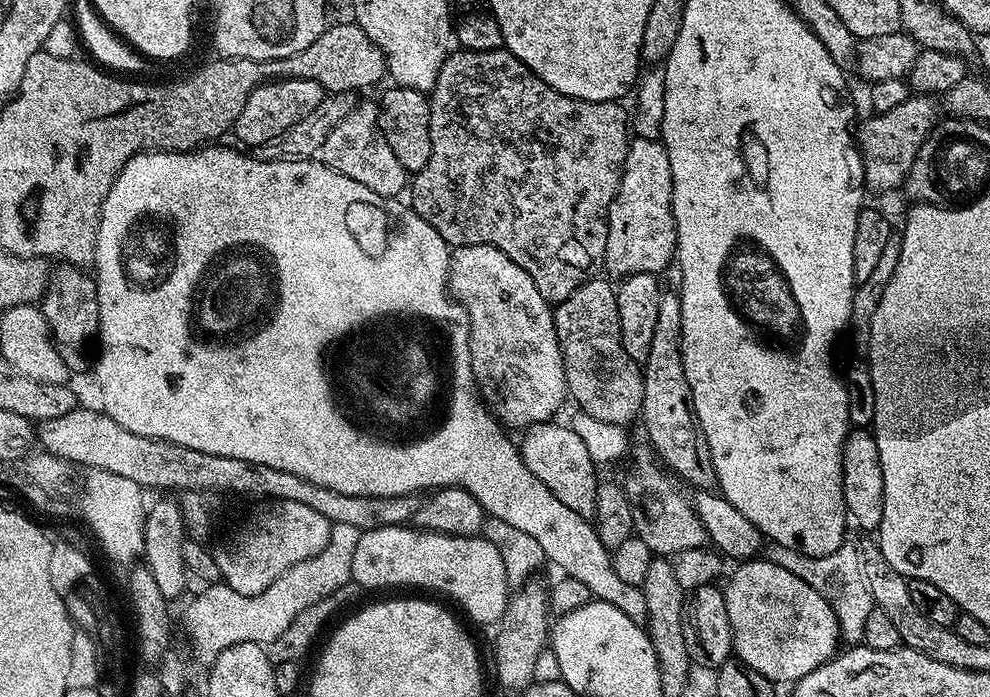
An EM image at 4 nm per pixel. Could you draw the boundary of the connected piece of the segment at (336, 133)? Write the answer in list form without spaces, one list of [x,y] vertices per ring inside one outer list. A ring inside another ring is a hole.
[[[357,102],[354,110],[346,114],[330,130],[326,142],[321,146],[318,156],[328,168],[333,168],[338,174],[346,174],[346,178],[354,178],[354,182],[362,182],[366,190],[374,190],[379,196],[399,197],[400,191],[407,189],[410,184],[410,173],[394,158],[394,150],[390,150],[390,142],[380,133],[378,122],[379,107],[375,103],[364,104]]]

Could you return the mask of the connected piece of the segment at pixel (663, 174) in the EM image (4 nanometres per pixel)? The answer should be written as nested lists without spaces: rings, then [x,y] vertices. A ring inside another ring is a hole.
[[[636,136],[629,143],[624,173],[608,211],[603,271],[612,278],[639,272],[660,274],[676,254],[676,223],[672,213],[670,158],[659,139]]]

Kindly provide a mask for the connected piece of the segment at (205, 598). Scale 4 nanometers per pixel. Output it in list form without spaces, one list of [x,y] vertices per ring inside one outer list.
[[[333,524],[330,542],[314,558],[306,558],[306,562],[298,562],[282,574],[282,578],[274,578],[262,594],[243,596],[238,590],[230,590],[226,583],[210,584],[202,594],[191,597],[184,612],[184,632],[192,643],[192,652],[210,666],[222,654],[222,650],[230,650],[230,646],[238,646],[242,642],[269,645],[290,627],[290,622],[302,614],[314,602],[322,602],[334,590],[346,586],[352,580],[354,566],[354,550],[358,550],[360,532],[354,526]]]

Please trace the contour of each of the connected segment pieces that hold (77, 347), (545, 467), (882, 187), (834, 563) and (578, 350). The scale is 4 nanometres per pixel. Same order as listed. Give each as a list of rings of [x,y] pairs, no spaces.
[[[60,266],[48,277],[47,288],[38,307],[44,313],[46,322],[52,331],[52,341],[56,343],[58,354],[62,354],[62,362],[66,362],[69,373],[84,372],[93,367],[94,337],[100,331],[98,318],[98,294],[95,279],[83,276],[81,269],[76,266]]]
[[[556,423],[533,424],[527,429],[523,433],[524,441],[519,441],[518,444],[520,457],[526,470],[530,470],[530,474],[534,474],[534,478],[538,478],[538,482],[542,482],[542,486],[546,486],[546,490],[558,498],[558,502],[564,503],[569,510],[574,510],[574,514],[582,514],[582,518],[592,520],[596,514],[598,466],[572,427],[567,423]]]
[[[912,94],[909,95],[906,102],[902,102],[902,106],[894,106],[894,110],[869,115],[869,120],[861,122],[860,129],[858,124],[854,135],[860,149],[862,166],[864,167],[864,182],[871,191],[873,188],[876,192],[892,192],[895,188],[897,190],[903,185],[910,168],[914,164],[914,160],[918,157],[922,144],[926,142],[928,135],[938,121],[936,104],[932,100],[935,99],[928,94]]]
[[[770,542],[765,545],[762,554],[766,560],[786,568],[824,597],[839,620],[841,639],[848,644],[858,644],[863,641],[867,615],[875,608],[875,604],[870,594],[862,560],[859,560],[860,554],[851,544],[845,542],[834,554],[814,556],[804,555],[801,551],[788,546]]]
[[[589,278],[570,294],[561,304],[555,305],[556,333],[564,359],[564,377],[568,383],[568,395],[574,401],[575,407],[581,412],[590,414],[590,418],[598,418],[601,422],[611,424],[631,425],[632,419],[640,416],[640,407],[644,397],[644,374],[641,365],[626,354],[620,337],[618,326],[618,302],[616,288],[608,278]]]

